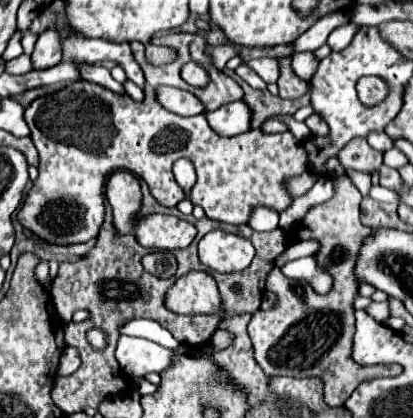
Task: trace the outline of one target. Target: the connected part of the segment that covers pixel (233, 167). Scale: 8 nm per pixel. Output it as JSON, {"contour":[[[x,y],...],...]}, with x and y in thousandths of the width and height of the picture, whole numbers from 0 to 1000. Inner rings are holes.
{"contour":[[[414,79],[400,89],[370,89],[370,108],[400,108],[429,122],[429,141],[409,156],[366,156],[351,136],[351,108],[317,100],[327,144],[341,156],[351,184],[351,237],[322,242],[308,227],[283,227],[235,199],[182,194],[148,218],[85,237],[61,261],[61,289],[75,309],[75,333],[94,361],[94,423],[80,438],[75,462],[46,505],[56,543],[75,548],[90,567],[143,581],[201,581],[230,572],[254,510],[254,433],[278,404],[308,404],[346,423],[366,462],[380,462],[380,481],[400,495],[429,495],[453,467],[429,443],[414,395],[453,376],[477,409],[477,438],[458,462],[467,490],[492,495],[496,514],[516,529],[584,538],[617,490],[656,490],[656,500],[685,505],[705,490],[685,433],[743,409],[743,361],[729,337],[695,318],[637,318],[608,309],[574,328],[525,323],[496,275],[433,280],[395,261],[375,237],[380,203],[419,203],[462,218],[501,266],[521,266],[545,246],[588,232],[588,213],[569,189],[530,170],[501,132],[501,98],[482,79]],[[453,146],[482,146],[506,170],[506,203],[492,213],[453,203],[433,170]]]}

